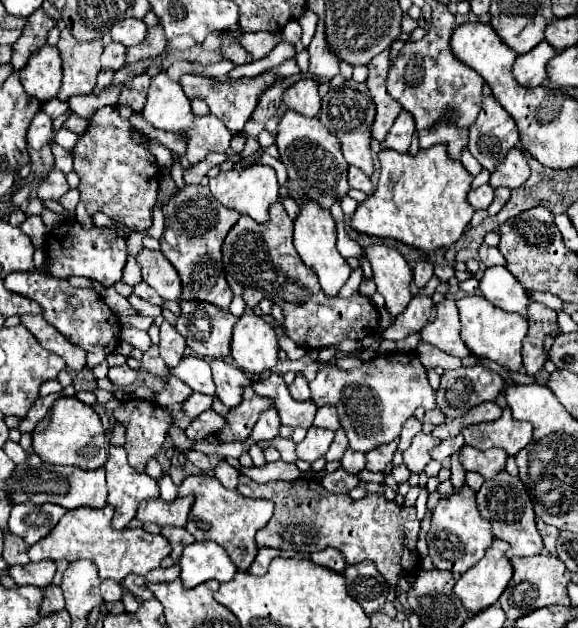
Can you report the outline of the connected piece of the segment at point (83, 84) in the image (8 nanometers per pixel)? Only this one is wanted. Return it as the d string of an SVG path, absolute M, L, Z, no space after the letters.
M68 28L62 30L58 40L58 50L62 56L62 88L58 98L64 102L74 94L90 94L96 86L96 76L100 72L100 56L104 52L102 40L76 42Z

